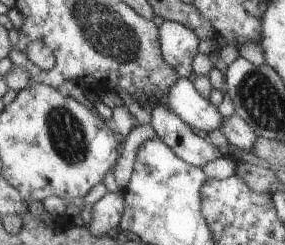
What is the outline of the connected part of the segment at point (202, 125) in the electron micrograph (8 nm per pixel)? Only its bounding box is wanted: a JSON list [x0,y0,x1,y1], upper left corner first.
[153,77,224,136]

